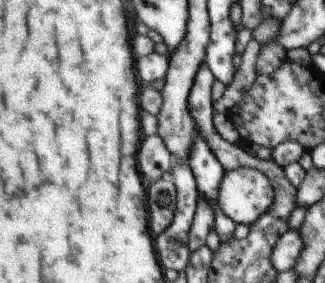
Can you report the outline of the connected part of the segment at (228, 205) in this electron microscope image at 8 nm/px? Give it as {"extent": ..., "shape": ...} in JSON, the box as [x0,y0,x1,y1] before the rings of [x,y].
{"extent":[217,170,274,224],"shape":[[[223,170],[218,185],[217,206],[235,224],[254,224],[274,201],[274,186],[259,170]]]}

